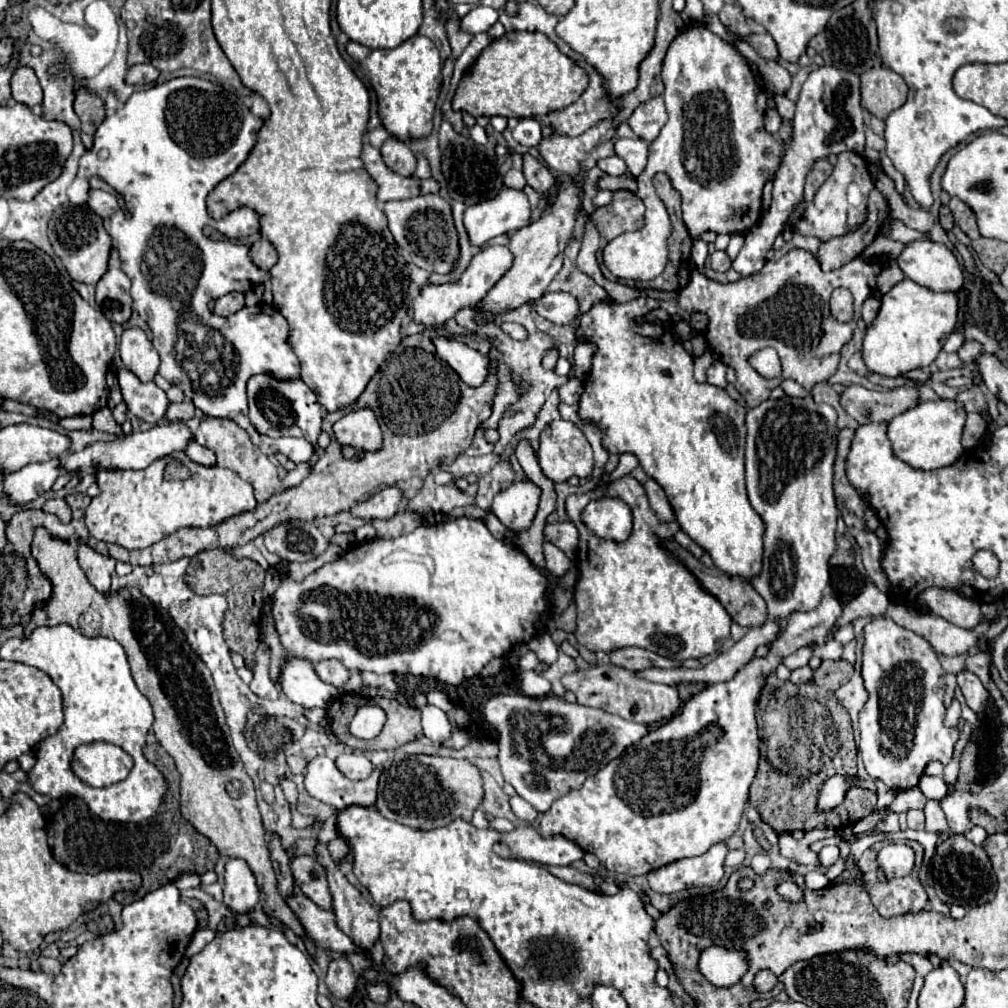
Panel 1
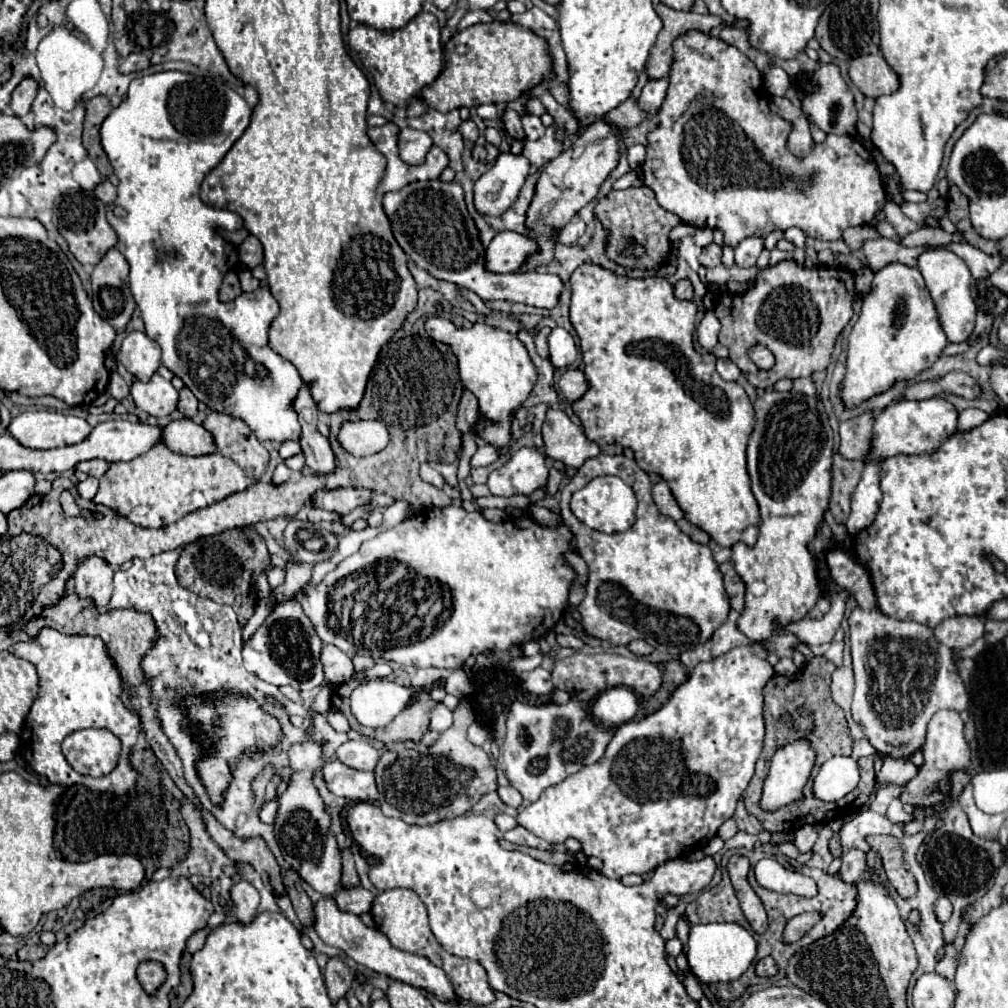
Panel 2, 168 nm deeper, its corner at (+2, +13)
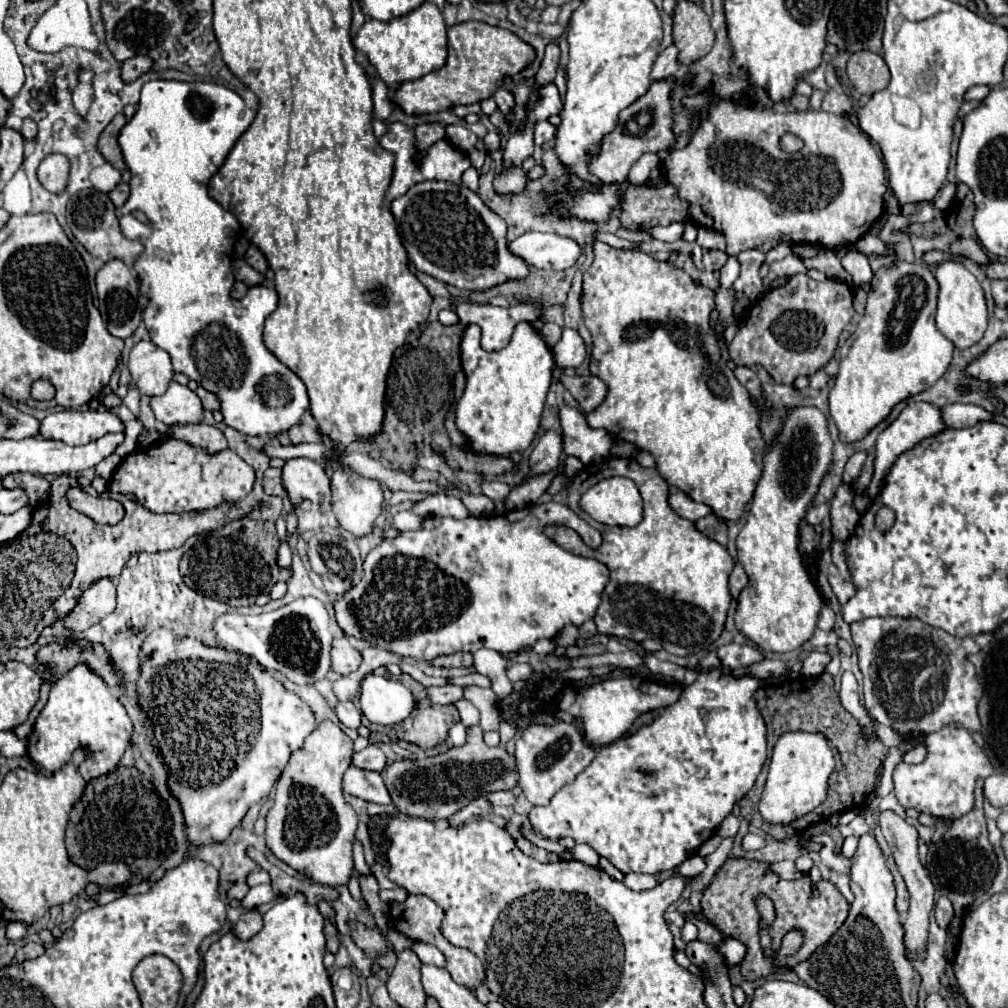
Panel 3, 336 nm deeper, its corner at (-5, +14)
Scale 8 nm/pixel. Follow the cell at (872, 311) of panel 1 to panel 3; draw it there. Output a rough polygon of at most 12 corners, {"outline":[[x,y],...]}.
{"outline":[[856,250],[842,256],[854,288],[870,284],[868,258]]}

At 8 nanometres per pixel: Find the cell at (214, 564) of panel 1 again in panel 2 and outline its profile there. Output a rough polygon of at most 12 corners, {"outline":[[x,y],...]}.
{"outline":[[251,527],[185,545],[179,585],[245,625],[271,565]]}

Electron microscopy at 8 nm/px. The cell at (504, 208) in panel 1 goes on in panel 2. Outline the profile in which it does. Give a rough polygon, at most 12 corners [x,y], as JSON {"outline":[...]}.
{"outline":[[501,153],[475,181],[475,207],[501,215],[517,199],[529,161]]}

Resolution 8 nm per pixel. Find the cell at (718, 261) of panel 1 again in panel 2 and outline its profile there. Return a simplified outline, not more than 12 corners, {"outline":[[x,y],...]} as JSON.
{"outline":[[703,247],[699,263],[703,267],[721,265],[721,247]]}

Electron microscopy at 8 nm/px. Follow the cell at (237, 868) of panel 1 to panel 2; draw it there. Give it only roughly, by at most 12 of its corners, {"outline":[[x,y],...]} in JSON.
{"outline":[[239,879],[231,889],[237,921],[249,925],[259,907],[259,893]]}

